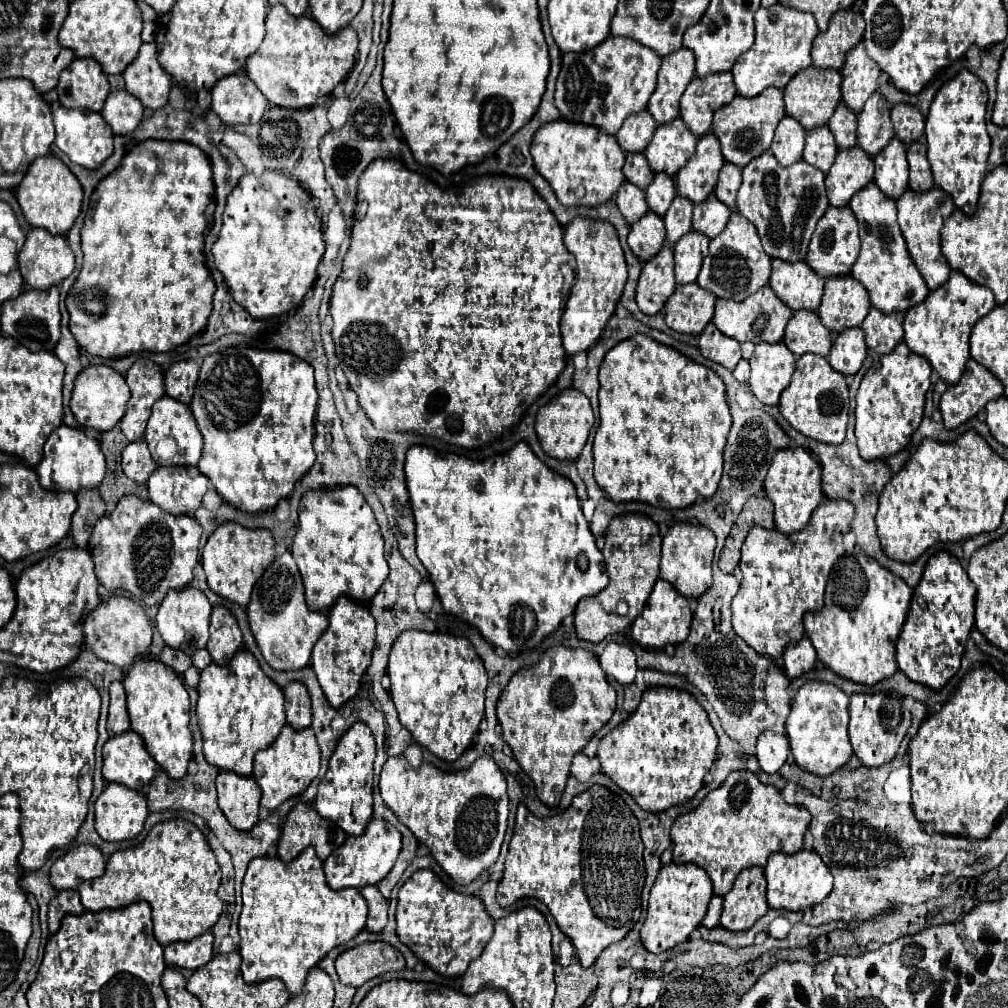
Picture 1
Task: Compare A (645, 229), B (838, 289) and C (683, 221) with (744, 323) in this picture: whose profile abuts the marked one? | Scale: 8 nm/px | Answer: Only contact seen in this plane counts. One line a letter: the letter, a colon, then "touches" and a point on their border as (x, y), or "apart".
A: apart
B: apart
C: apart

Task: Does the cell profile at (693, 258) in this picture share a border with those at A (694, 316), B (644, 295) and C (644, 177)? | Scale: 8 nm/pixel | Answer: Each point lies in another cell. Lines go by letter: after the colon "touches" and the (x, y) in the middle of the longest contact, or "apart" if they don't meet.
A: touches (686, 284)
B: touches (674, 265)
C: apart

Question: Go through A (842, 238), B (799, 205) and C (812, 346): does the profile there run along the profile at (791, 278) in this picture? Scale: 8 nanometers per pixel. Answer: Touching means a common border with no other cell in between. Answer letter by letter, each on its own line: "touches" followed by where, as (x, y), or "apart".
A: touches (814, 270)
B: touches (787, 260)
C: touches (806, 309)

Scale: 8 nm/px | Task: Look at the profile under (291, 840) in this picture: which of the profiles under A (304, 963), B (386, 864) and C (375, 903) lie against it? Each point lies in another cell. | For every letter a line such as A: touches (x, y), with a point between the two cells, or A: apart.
A: touches (299, 854)
B: touches (335, 848)
C: apart

